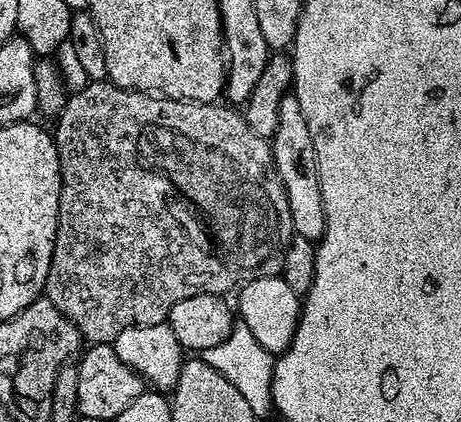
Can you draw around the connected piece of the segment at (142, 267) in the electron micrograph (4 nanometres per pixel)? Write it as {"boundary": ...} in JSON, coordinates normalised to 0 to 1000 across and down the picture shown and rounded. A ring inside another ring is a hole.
{"boundary":[[[195,192],[165,213],[134,249],[115,306],[130,377],[130,472],[124,502],[121,566],[111,604],[111,633],[98,664],[95,701],[104,704],[143,756],[171,782],[187,810],[234,818],[275,775],[295,770],[356,770],[371,727],[388,709],[423,697],[482,701],[521,673],[555,659],[549,649],[549,429],[584,453],[605,495],[623,491],[623,453],[614,453],[592,384],[592,346],[577,327],[553,320],[531,289],[529,265],[514,268],[495,246],[440,239],[371,239],[364,230],[312,216],[262,211],[243,192]]]}

